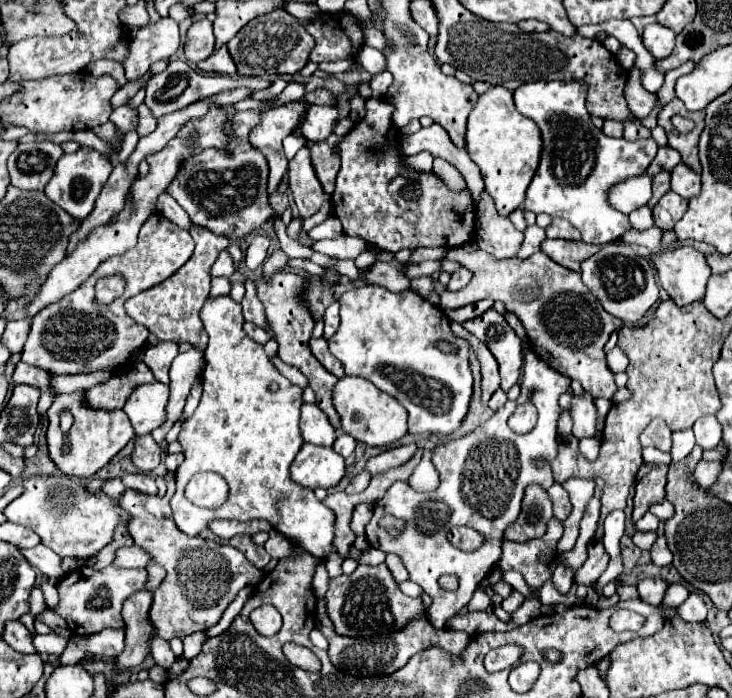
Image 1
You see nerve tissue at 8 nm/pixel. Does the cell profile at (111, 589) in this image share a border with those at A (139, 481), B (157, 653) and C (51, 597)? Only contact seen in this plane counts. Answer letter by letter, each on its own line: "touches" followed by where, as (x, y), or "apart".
A: apart
B: apart
C: touches (58, 597)

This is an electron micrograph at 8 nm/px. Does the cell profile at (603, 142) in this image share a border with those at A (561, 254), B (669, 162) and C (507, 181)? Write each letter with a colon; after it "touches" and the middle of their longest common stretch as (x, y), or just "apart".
A: touches (590, 243)
B: touches (651, 160)
C: touches (541, 139)

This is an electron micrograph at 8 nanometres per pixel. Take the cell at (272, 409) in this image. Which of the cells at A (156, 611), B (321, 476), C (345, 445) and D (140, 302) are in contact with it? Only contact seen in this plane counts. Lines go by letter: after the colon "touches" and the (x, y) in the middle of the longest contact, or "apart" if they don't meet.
A: touches (172, 513)
B: touches (290, 473)
C: apart
D: touches (203, 324)

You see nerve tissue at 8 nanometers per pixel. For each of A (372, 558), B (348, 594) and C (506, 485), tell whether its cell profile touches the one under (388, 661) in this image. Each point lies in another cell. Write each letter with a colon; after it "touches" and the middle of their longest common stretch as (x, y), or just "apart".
A: apart
B: touches (369, 636)
C: touches (433, 625)

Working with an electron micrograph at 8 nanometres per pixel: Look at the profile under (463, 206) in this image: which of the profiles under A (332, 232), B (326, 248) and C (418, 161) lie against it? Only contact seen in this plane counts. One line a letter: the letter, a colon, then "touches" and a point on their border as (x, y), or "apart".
A: touches (339, 221)
B: touches (356, 236)
C: touches (414, 168)

